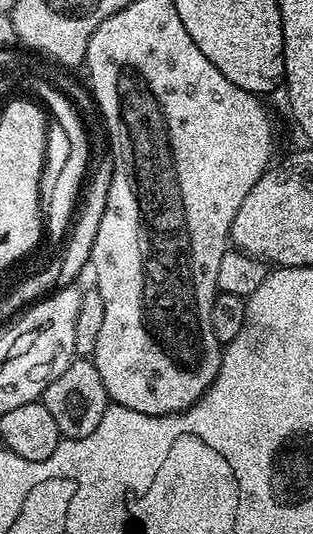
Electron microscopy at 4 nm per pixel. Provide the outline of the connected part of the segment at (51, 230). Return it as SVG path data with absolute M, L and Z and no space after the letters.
M32 78L28 82L29 92L33 97L45 106L49 115L58 122L62 130L69 136L70 153L69 159L65 163L64 169L61 171L60 177L57 179L55 189L53 189L52 197L44 204L44 232L52 240L61 241L69 231L73 219L75 217L77 204L86 182L86 175L90 164L91 147L88 135L84 128L84 124L79 118L79 114L70 99L61 92L59 87L54 87L42 78Z

